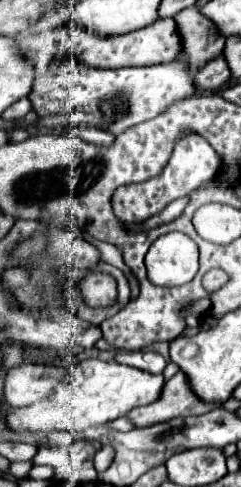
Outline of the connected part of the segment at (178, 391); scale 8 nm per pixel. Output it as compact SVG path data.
M177 372L171 380L167 380L161 398L157 402L143 408L133 408L127 414L127 418L131 418L137 428L143 428L177 416L205 414L219 406L221 404L205 404L203 400L197 400L197 396L193 396L193 390L189 388L187 376L183 372Z

